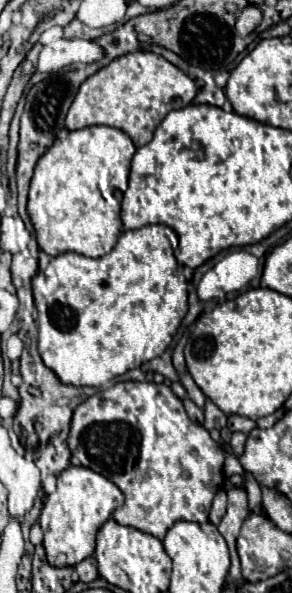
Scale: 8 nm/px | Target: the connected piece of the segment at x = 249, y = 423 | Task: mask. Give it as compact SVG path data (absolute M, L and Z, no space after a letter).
M230 416L228 422L232 422L234 430L244 432L244 434L248 434L252 428L256 428L256 422L254 420L248 420L248 418L242 418L242 416Z

